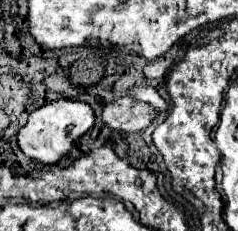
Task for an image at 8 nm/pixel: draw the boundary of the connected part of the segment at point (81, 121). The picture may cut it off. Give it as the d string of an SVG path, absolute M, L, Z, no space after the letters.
M57 100L49 102L31 112L27 124L19 130L17 142L25 156L39 160L41 164L57 164L67 152L75 146L75 142L95 124L95 114L87 102L79 100Z

